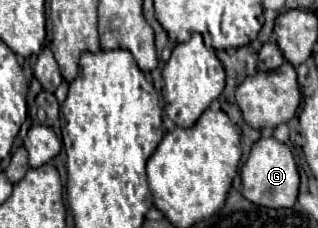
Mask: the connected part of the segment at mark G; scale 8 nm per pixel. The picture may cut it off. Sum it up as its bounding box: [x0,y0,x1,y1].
[241,137,299,209]

